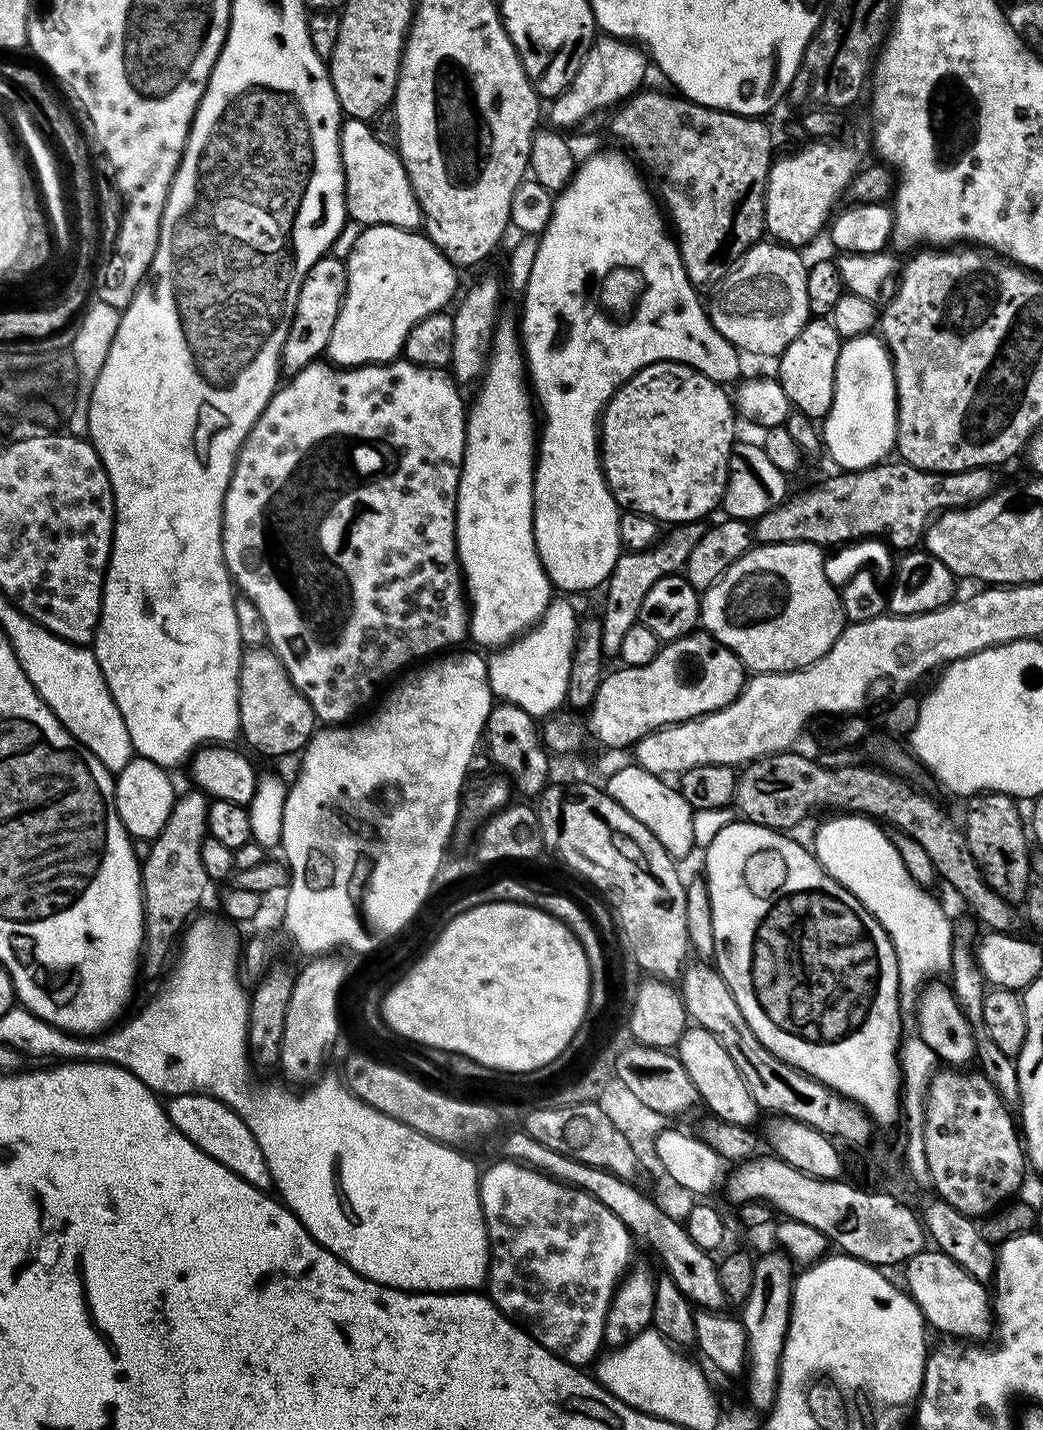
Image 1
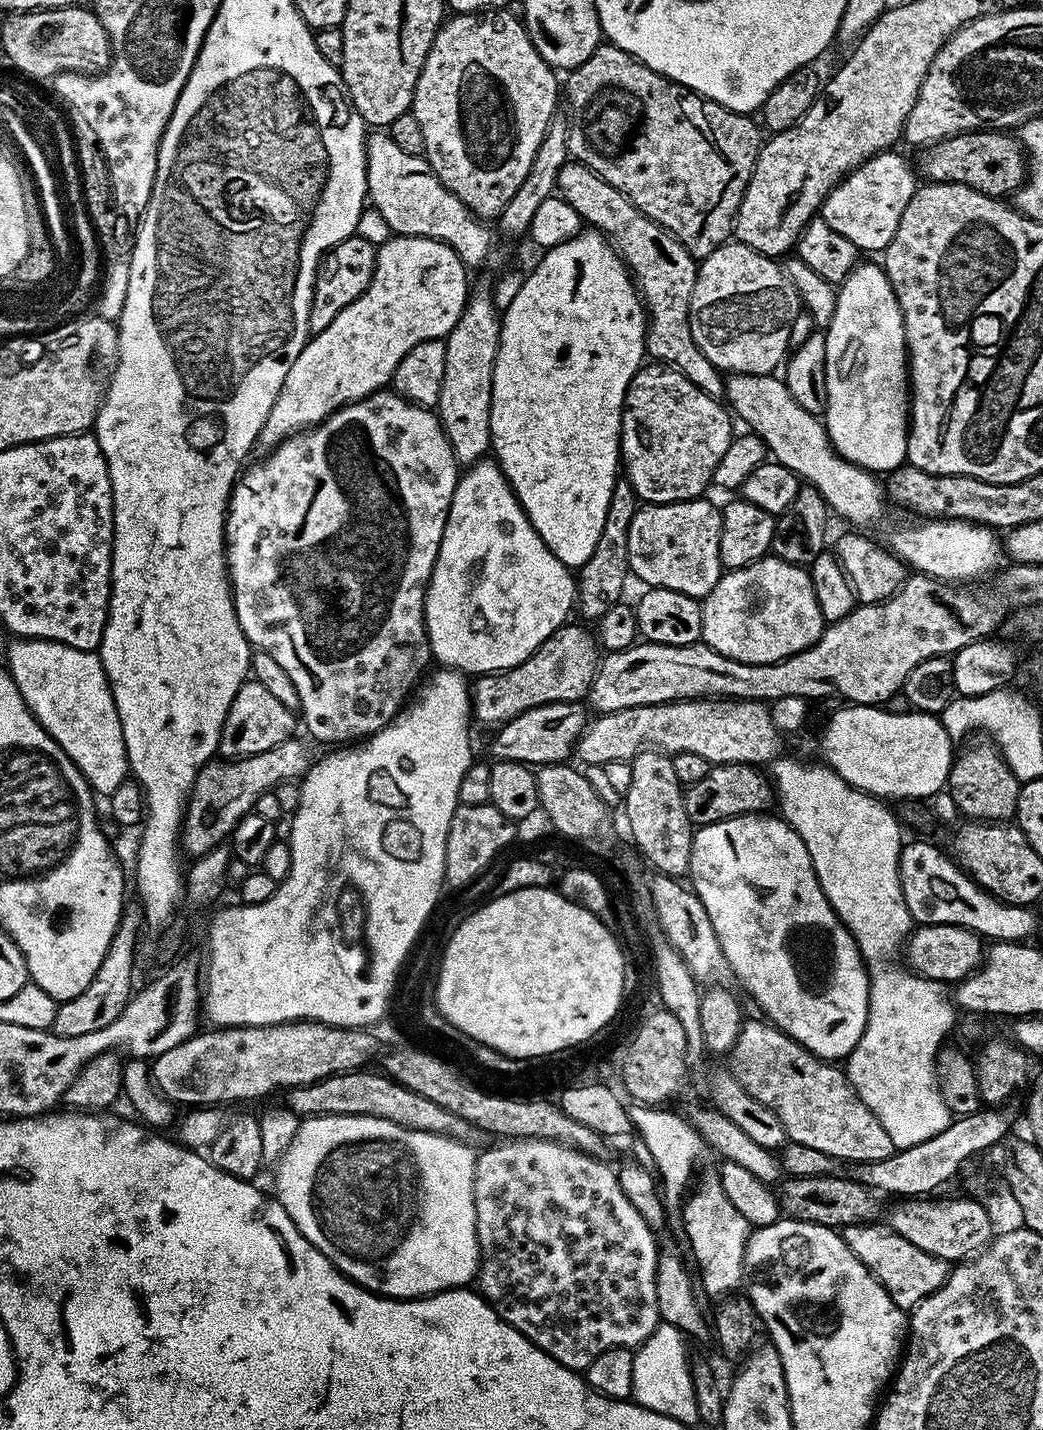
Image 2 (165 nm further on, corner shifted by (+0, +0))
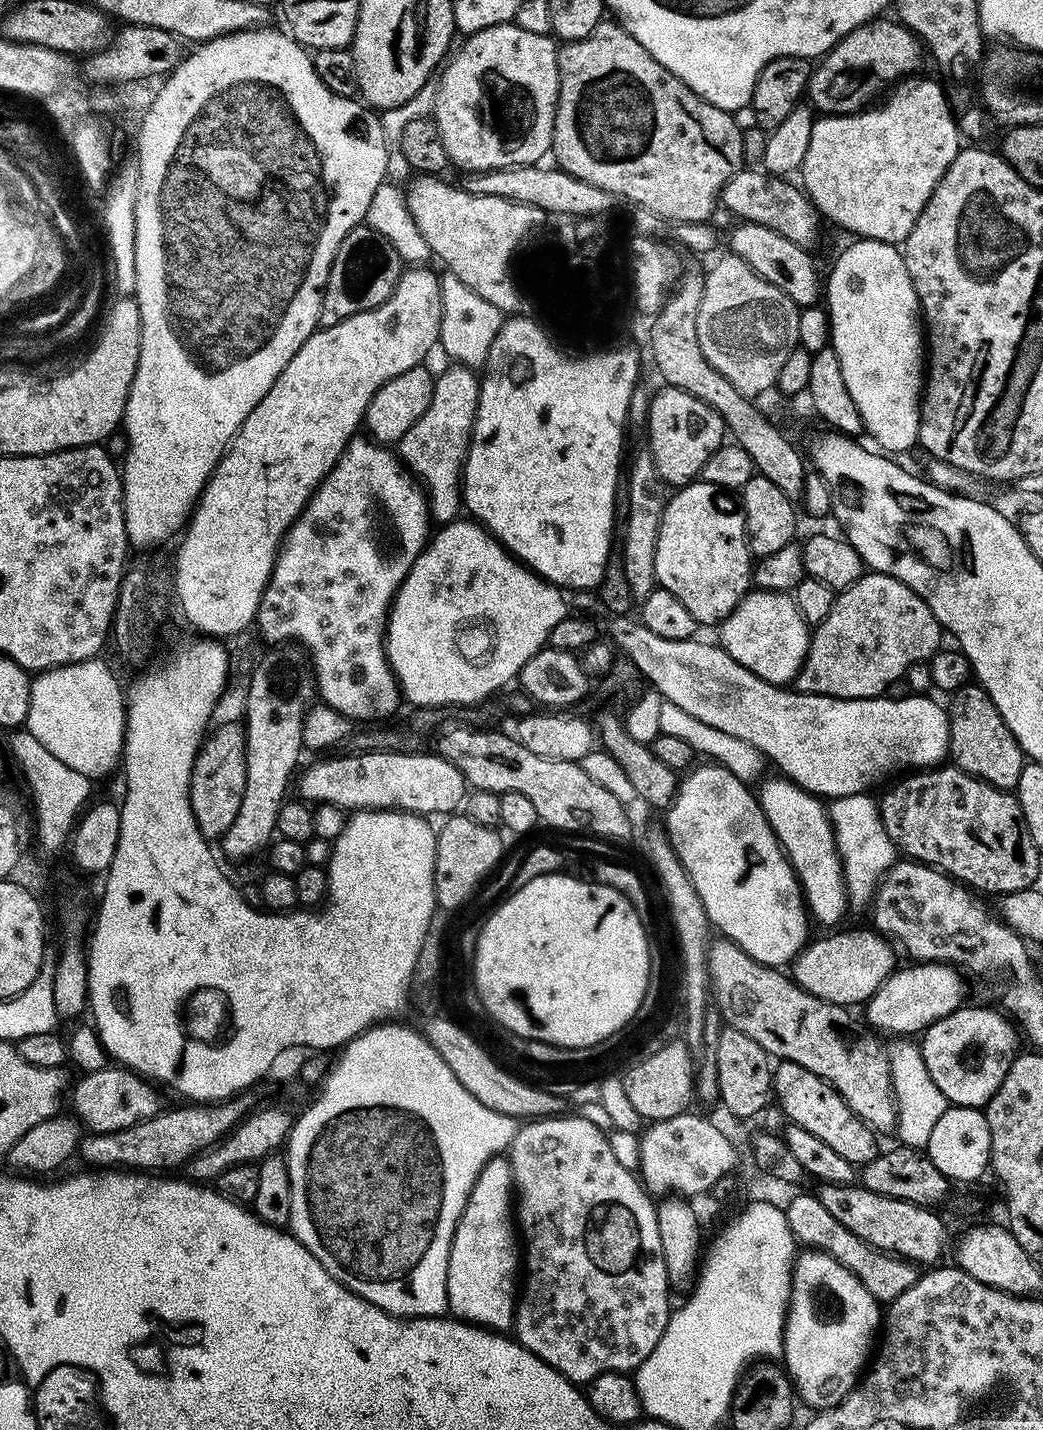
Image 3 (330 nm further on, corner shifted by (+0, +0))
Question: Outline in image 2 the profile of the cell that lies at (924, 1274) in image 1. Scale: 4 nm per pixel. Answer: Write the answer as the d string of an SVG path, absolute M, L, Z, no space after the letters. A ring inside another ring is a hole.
M883 1223L846 1225L842 1228L842 1235L846 1246L850 1246L852 1253L871 1270L898 1308L911 1309L929 1294L938 1291L948 1278L949 1261L926 1254L926 1250L918 1250L914 1242L906 1242L902 1234L892 1231Z

